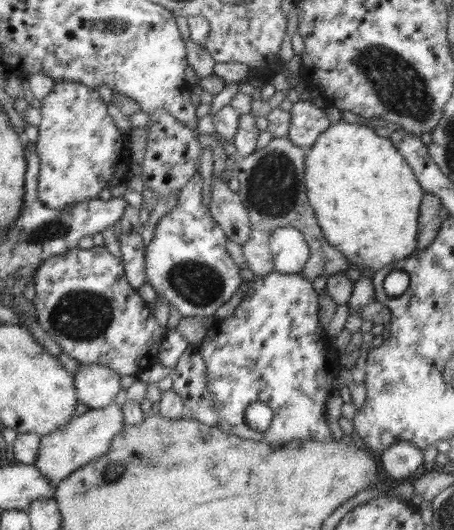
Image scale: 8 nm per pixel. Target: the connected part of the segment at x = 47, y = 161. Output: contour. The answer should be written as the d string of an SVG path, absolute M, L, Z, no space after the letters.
M60 81L41 100L42 115L38 129L36 154L40 158L38 177L38 200L52 210L68 211L70 205L88 199L98 199L102 190L112 190L118 184L128 181L132 164L129 136L122 133L108 115L107 105L99 97L98 91L78 82Z

